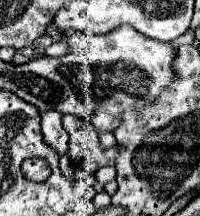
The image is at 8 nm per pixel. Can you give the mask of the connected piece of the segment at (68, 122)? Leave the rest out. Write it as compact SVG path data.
M70 114L62 116L62 126L70 136L68 154L76 166L86 168L90 172L96 172L102 166L114 166L116 154L112 154L112 148L100 148L98 134L92 130L92 126Z

